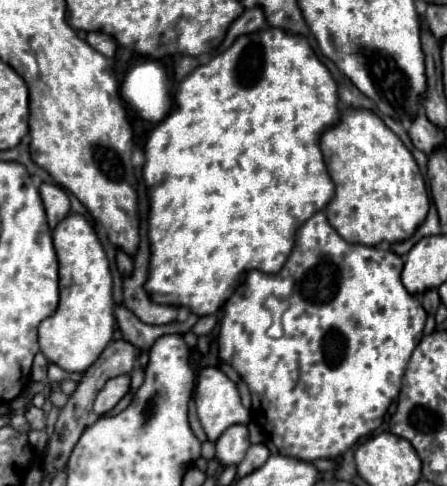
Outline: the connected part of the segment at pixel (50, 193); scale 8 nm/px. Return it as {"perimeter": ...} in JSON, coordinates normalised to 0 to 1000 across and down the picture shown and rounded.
{"perimeter":[[[96,377],[87,385],[87,397],[101,422],[110,471],[123,471],[128,459],[154,442],[154,405],[132,381],[114,381],[114,377]]]}

